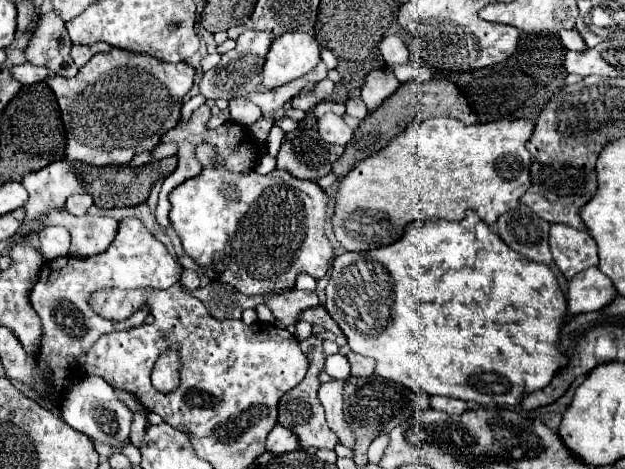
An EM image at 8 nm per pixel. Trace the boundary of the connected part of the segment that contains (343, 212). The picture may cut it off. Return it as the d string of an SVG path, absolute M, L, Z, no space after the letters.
M429 118L429 120L415 120L413 124L407 126L405 132L401 132L387 148L383 148L381 152L369 156L367 160L359 162L339 184L339 190L337 190L337 198L335 198L335 214L333 214L333 228L335 228L335 236L337 240L341 242L341 246L349 252L365 252L365 250L373 250L373 248L381 248L381 246L389 246L393 242L397 242L407 226L411 222L417 222L417 220L429 220L429 218L443 218L443 220L453 220L453 222L459 222L465 218L465 212L467 210L475 210L479 214L479 218L487 224L487 226L493 226L495 220L503 214L503 212L509 212L509 210L515 210L521 206L521 196L527 192L527 188L531 188L531 158L527 154L527 140L531 140L531 132L535 128L535 122L533 120L495 120L495 122L487 122L487 124L473 124L473 126L467 126L463 124L461 120L455 120L455 118Z

